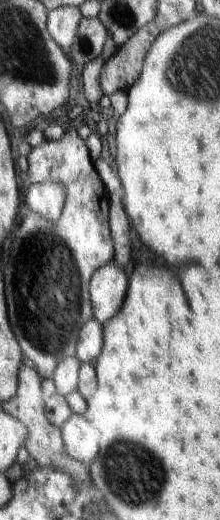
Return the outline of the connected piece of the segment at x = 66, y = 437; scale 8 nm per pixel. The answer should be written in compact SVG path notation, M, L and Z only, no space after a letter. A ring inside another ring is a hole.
M72 415L65 421L65 424L60 428L62 432L62 441L66 454L79 461L83 466L89 467L90 464L97 458L98 435L91 427L84 416Z

